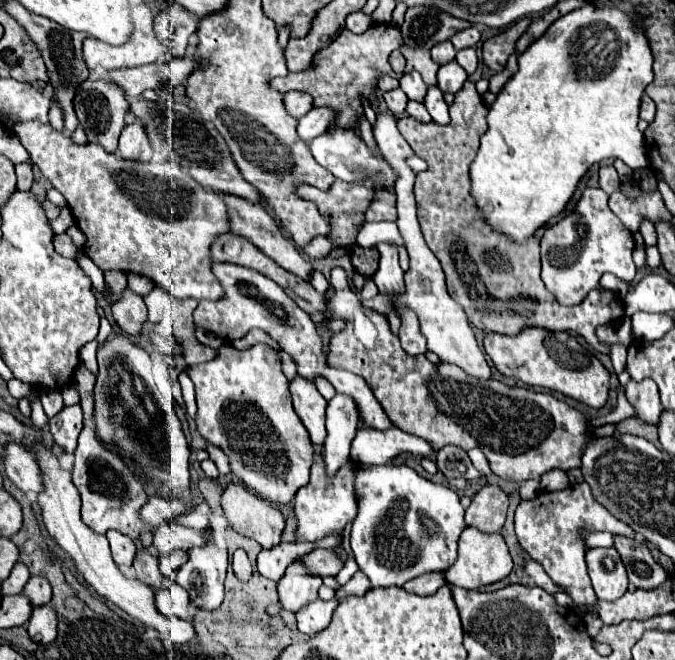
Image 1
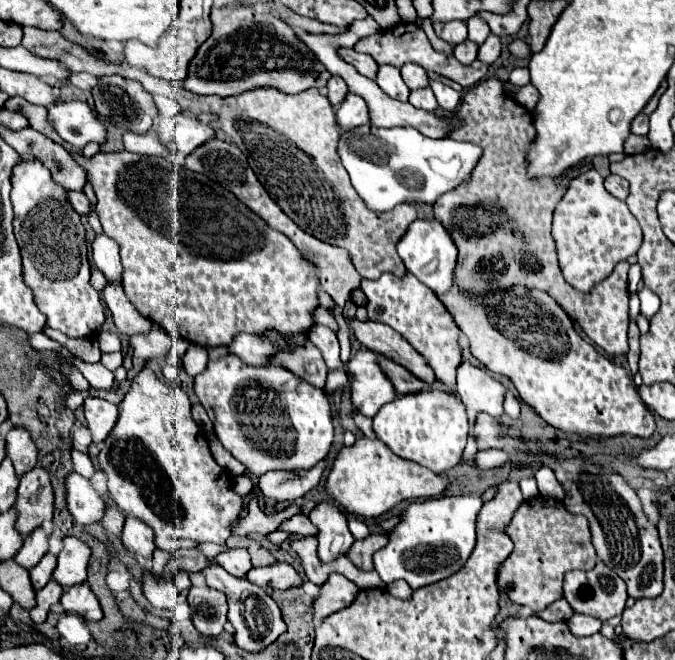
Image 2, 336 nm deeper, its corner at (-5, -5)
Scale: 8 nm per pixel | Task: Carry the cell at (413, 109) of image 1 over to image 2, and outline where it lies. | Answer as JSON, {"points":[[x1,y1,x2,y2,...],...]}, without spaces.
{"points":[[430,88,410,92,410,104,416,106,416,108,422,108,422,110,428,110,428,112,436,112,438,110,436,98,434,98,434,94,432,94]]}

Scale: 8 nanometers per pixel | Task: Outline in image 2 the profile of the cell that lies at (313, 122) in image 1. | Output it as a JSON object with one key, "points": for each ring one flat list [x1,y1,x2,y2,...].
{"points":[[348,94,344,102,336,110,336,122,342,130,356,128,360,124,368,122,368,106,364,106,364,100,356,94]]}

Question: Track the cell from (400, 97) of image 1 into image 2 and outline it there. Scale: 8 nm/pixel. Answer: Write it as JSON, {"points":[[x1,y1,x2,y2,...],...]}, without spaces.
{"points":[[380,66,378,68,378,76,376,76,376,84,392,98,400,100,400,102,408,102,408,86,404,84,400,70,392,68,392,66]]}

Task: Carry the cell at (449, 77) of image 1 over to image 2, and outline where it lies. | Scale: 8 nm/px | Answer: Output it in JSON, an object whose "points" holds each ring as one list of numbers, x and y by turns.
{"points":[[464,40,460,46,454,46,454,56,460,64,472,64,476,60,478,54,478,46,474,42]]}

